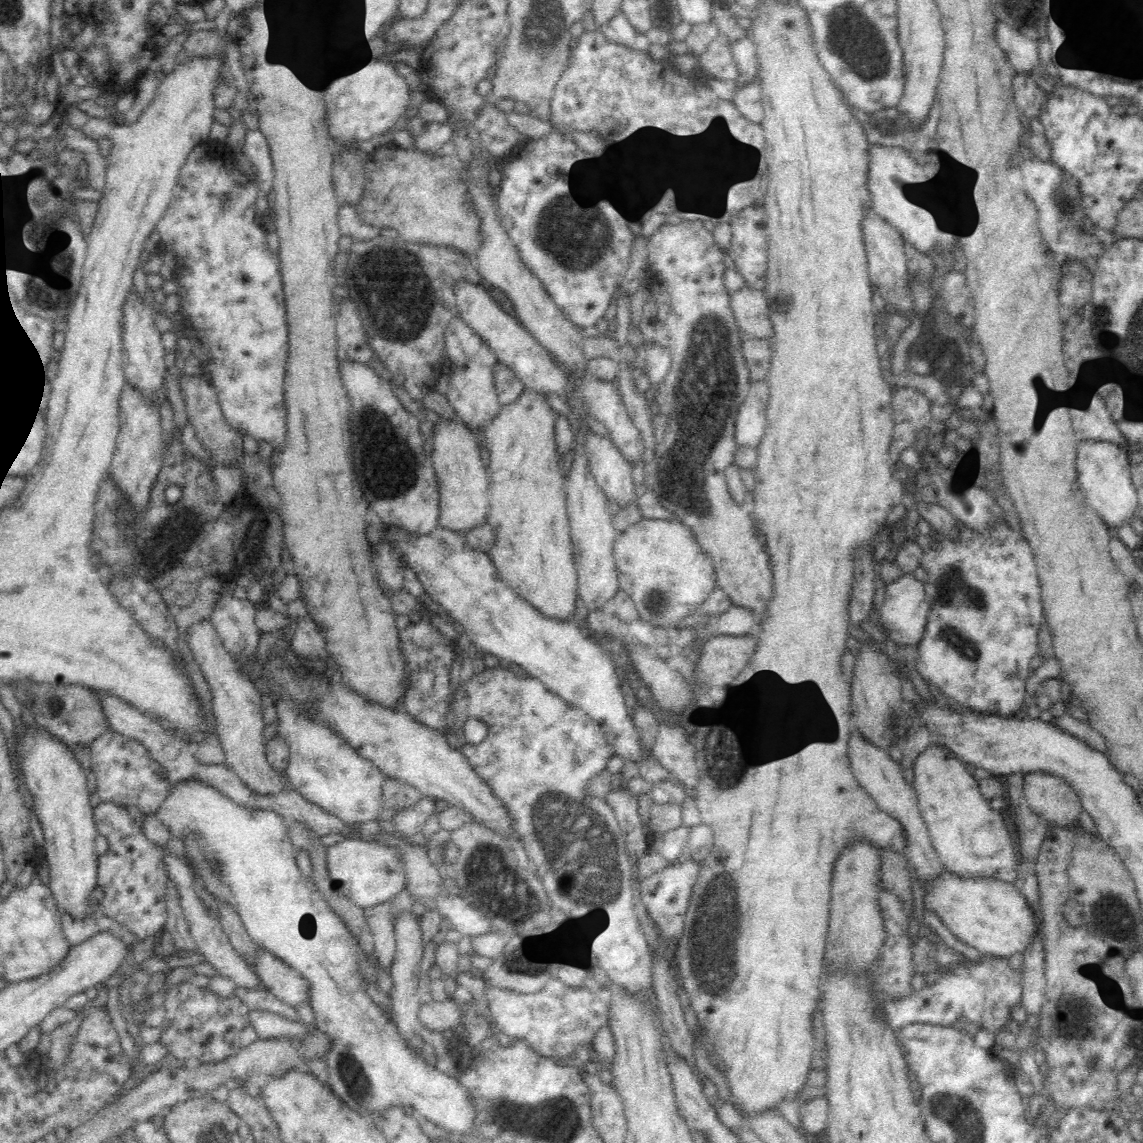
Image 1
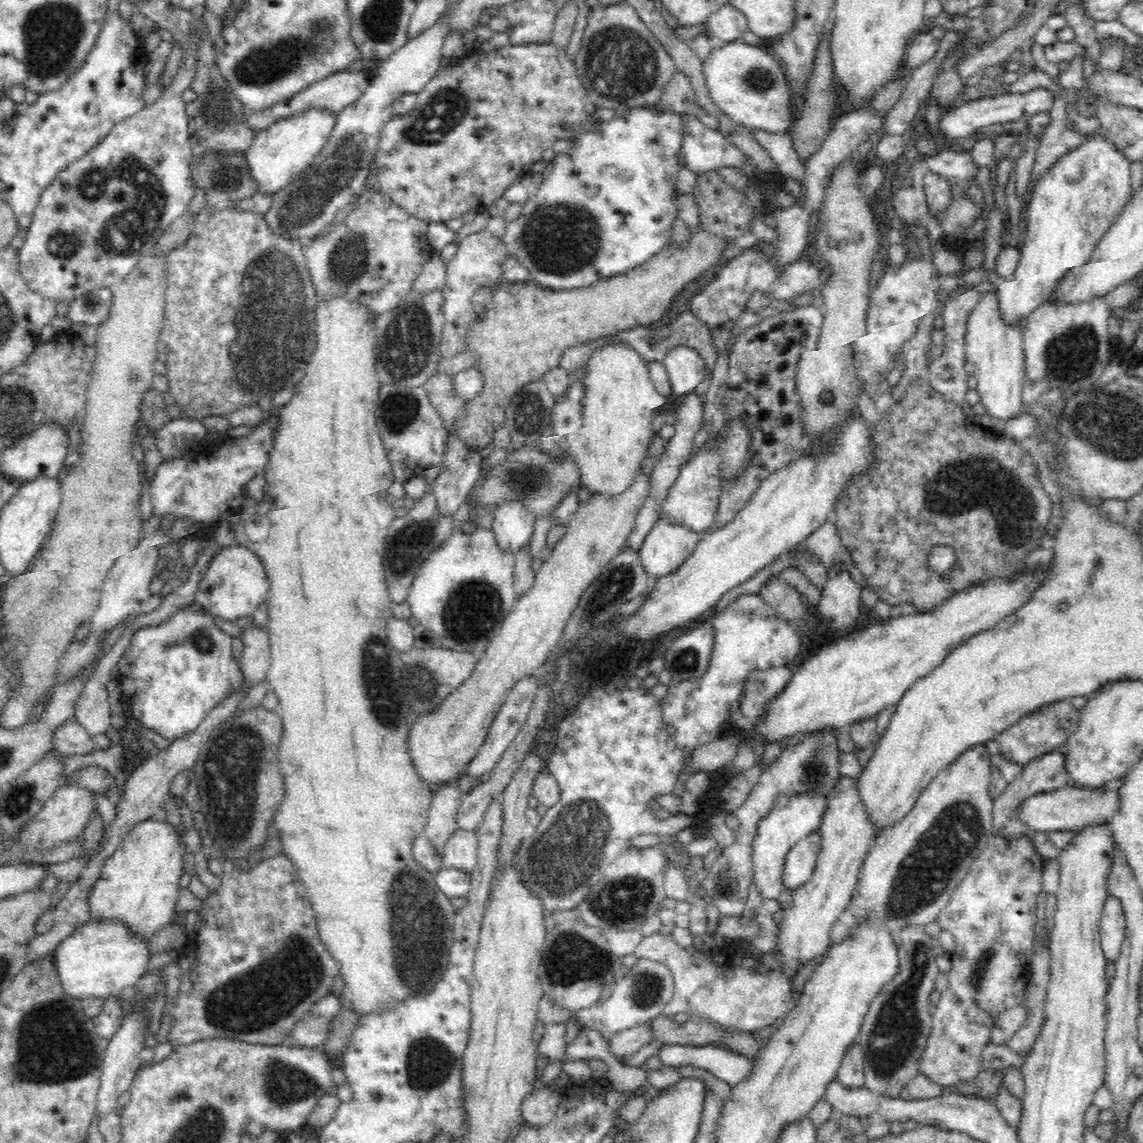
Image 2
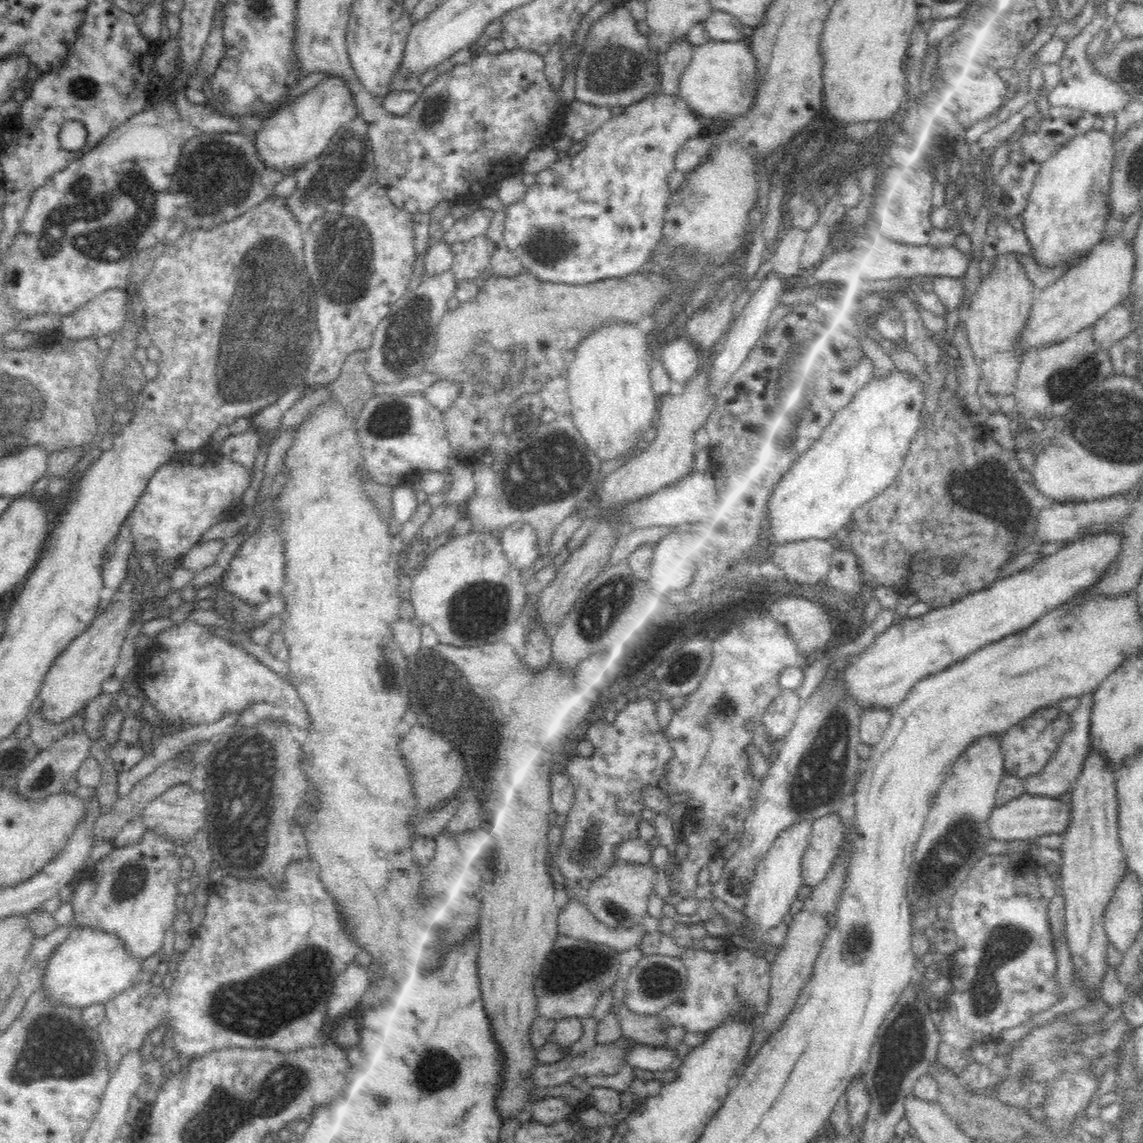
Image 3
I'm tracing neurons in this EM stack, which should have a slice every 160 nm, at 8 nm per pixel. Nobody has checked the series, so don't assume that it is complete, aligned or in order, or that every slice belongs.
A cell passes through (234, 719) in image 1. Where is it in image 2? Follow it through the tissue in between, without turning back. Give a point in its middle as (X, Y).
(846, 830)

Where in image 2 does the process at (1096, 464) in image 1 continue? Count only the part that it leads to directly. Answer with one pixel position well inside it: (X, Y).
(23, 525)

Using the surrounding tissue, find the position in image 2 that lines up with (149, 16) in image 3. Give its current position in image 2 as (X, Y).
(155, 18)

